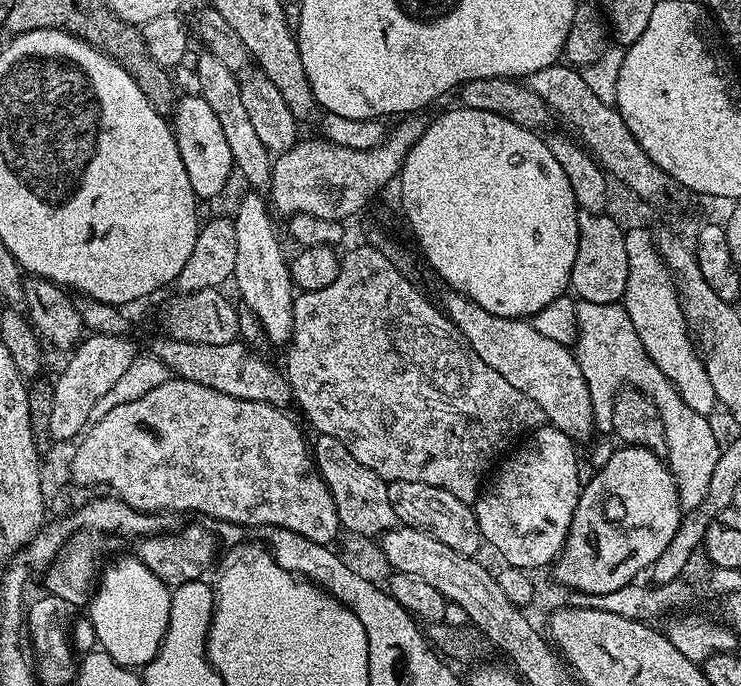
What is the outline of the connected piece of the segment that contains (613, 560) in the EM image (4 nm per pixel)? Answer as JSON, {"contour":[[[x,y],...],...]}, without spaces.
{"contour":[[[631,446],[616,452],[596,472],[592,484],[583,485],[576,516],[568,527],[568,537],[564,550],[556,557],[556,580],[566,587],[580,592],[584,588],[585,597],[610,594],[611,591],[633,583],[644,567],[651,569],[656,563],[656,557],[670,545],[675,532],[679,528],[682,511],[679,504],[679,494],[676,489],[676,479],[667,463],[658,458],[657,453],[648,448],[639,449]]]}

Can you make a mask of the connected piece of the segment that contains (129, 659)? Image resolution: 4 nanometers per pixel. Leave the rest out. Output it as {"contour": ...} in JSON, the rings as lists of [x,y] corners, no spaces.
{"contour":[[[138,557],[122,558],[110,565],[103,576],[101,573],[88,604],[90,622],[101,651],[110,654],[124,668],[142,668],[152,661],[160,649],[166,626],[169,624],[170,596],[171,589],[167,584]]]}

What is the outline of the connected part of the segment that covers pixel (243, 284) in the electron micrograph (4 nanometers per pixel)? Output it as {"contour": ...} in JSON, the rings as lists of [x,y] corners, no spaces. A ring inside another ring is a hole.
{"contour":[[[259,191],[248,193],[236,204],[236,216],[231,217],[234,238],[238,241],[238,262],[234,262],[234,285],[240,291],[243,307],[249,308],[258,318],[264,331],[264,339],[270,345],[287,345],[292,339],[292,302],[294,285],[289,261],[284,261],[284,248],[276,237],[272,225],[270,204]]]}

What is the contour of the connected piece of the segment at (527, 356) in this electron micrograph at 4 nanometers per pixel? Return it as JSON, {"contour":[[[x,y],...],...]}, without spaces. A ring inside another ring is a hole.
{"contour":[[[448,290],[445,293],[442,311],[449,320],[454,322],[458,331],[468,339],[474,354],[478,354],[478,358],[482,358],[486,366],[498,370],[498,374],[502,374],[502,378],[506,378],[510,386],[534,398],[534,402],[542,406],[544,419],[551,427],[562,430],[562,434],[566,434],[573,442],[590,439],[592,420],[594,421],[594,405],[590,398],[590,390],[586,386],[586,378],[582,378],[582,370],[576,361],[573,349],[566,345],[559,345],[558,342],[546,338],[543,334],[538,334],[527,319],[502,318],[498,314],[490,314],[490,310],[482,310],[482,306],[478,306],[470,298],[461,296],[459,292]]]}

